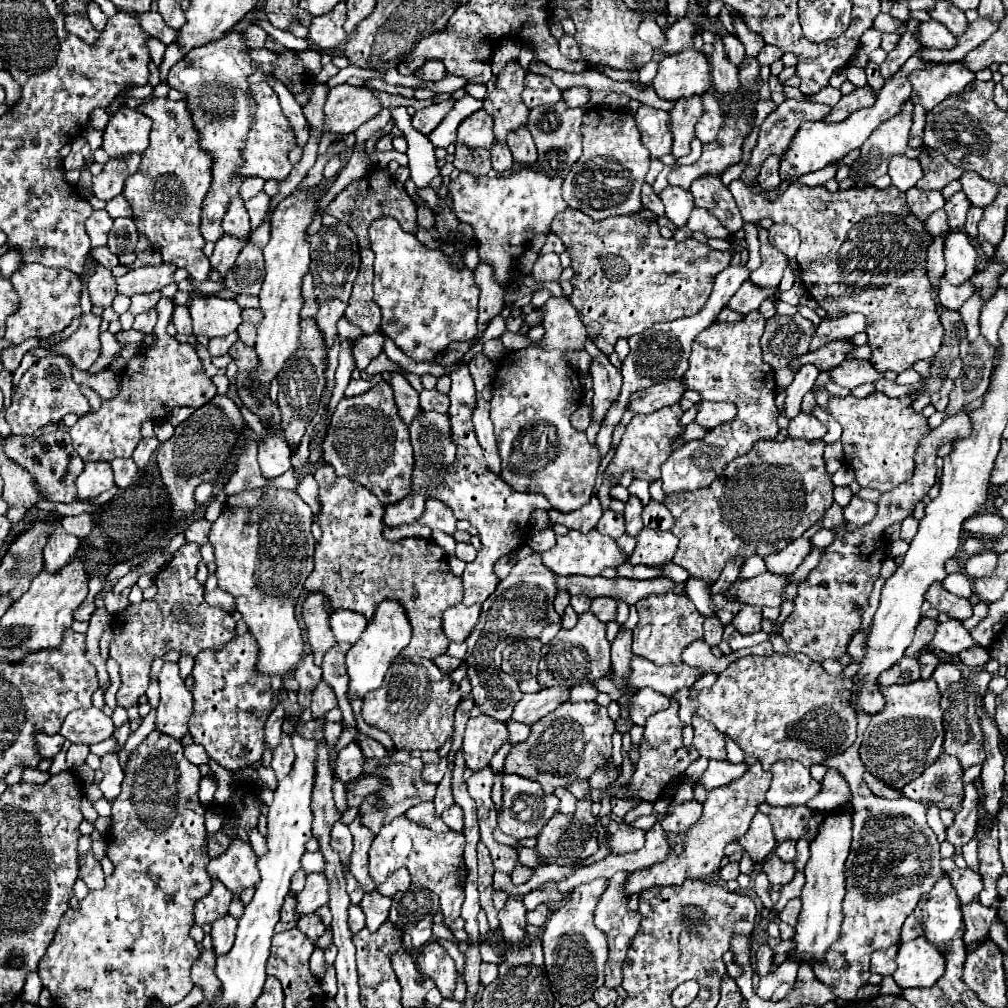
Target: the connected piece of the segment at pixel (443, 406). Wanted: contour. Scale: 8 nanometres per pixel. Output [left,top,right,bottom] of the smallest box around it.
[419,389,449,412]

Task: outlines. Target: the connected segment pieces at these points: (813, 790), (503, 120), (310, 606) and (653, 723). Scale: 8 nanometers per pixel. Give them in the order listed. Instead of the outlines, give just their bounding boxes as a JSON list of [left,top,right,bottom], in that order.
[[767,760,821,806],[483,60,529,142],[303,594,335,666],[625,698,699,800]]

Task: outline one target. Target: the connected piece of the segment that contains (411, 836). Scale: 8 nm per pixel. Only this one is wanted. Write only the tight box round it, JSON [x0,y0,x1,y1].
[369,816,465,926]

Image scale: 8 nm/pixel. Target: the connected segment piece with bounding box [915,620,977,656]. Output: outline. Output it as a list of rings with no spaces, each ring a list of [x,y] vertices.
[[[949,620],[945,624],[939,624],[933,640],[927,644],[927,648],[919,650],[915,656],[921,656],[923,652],[931,652],[931,650],[943,650],[947,654],[959,654],[967,648],[977,646],[975,640],[971,638],[971,634],[961,626],[959,620]]]

